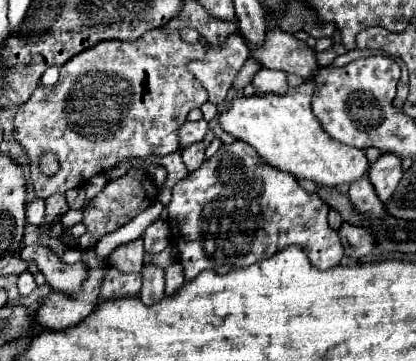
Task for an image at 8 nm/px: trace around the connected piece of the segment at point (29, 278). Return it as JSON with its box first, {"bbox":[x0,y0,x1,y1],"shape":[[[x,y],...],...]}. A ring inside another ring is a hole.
{"bbox":[17,271,37,295],"shape":[[[23,271],[23,273],[19,275],[19,281],[17,281],[17,289],[19,289],[19,293],[21,293],[21,295],[29,295],[35,287],[37,287],[37,285],[35,285],[33,275],[31,275],[29,271]]]}

